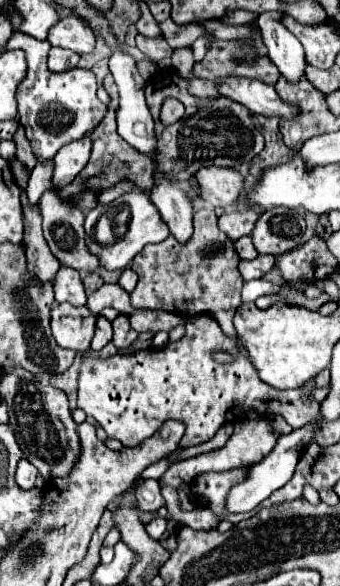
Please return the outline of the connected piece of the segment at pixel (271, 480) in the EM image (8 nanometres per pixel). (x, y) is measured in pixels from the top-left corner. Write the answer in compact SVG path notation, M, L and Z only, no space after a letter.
M303 427L303 431L293 431L289 435L283 435L283 439L279 439L279 443L275 445L275 451L271 451L271 455L267 455L267 459L263 463L257 463L251 467L247 479L239 481L237 485L231 487L227 499L225 499L225 509L229 513L245 513L245 511L253 511L261 501L267 499L267 495L271 495L273 491L281 489L295 473L295 465L299 461L299 451L311 443L311 427Z

